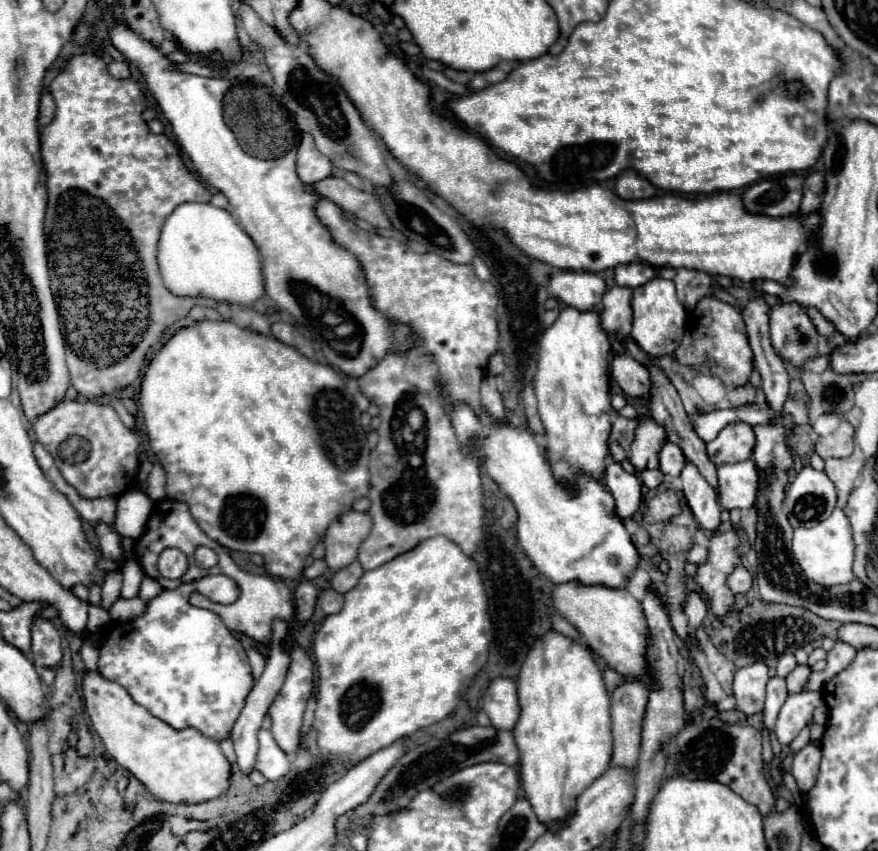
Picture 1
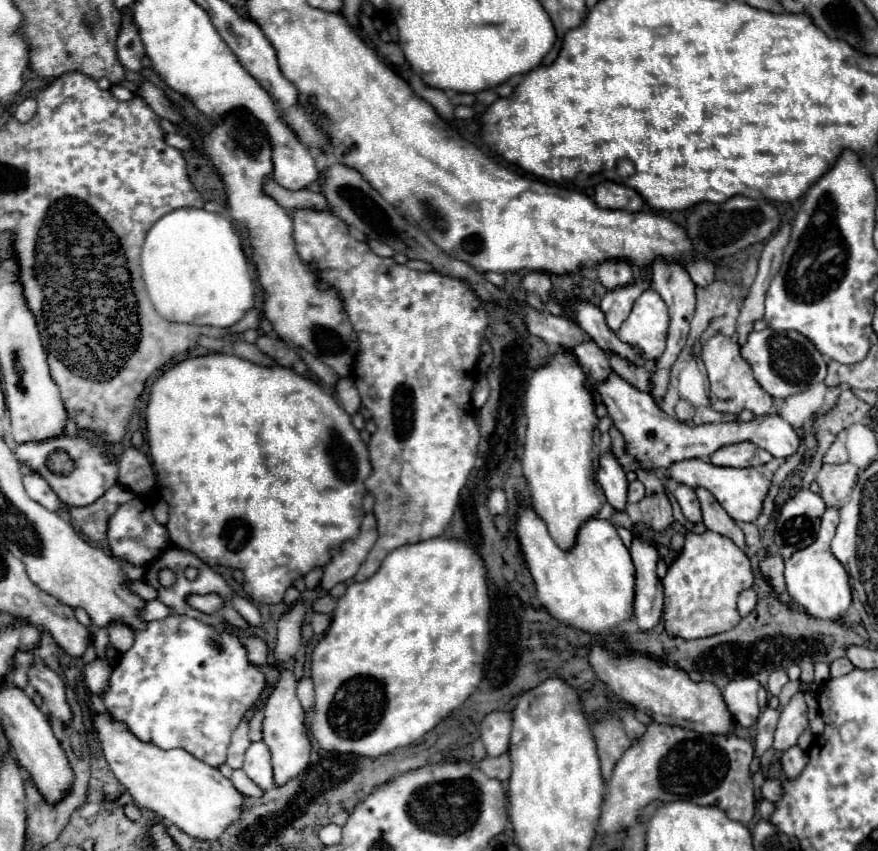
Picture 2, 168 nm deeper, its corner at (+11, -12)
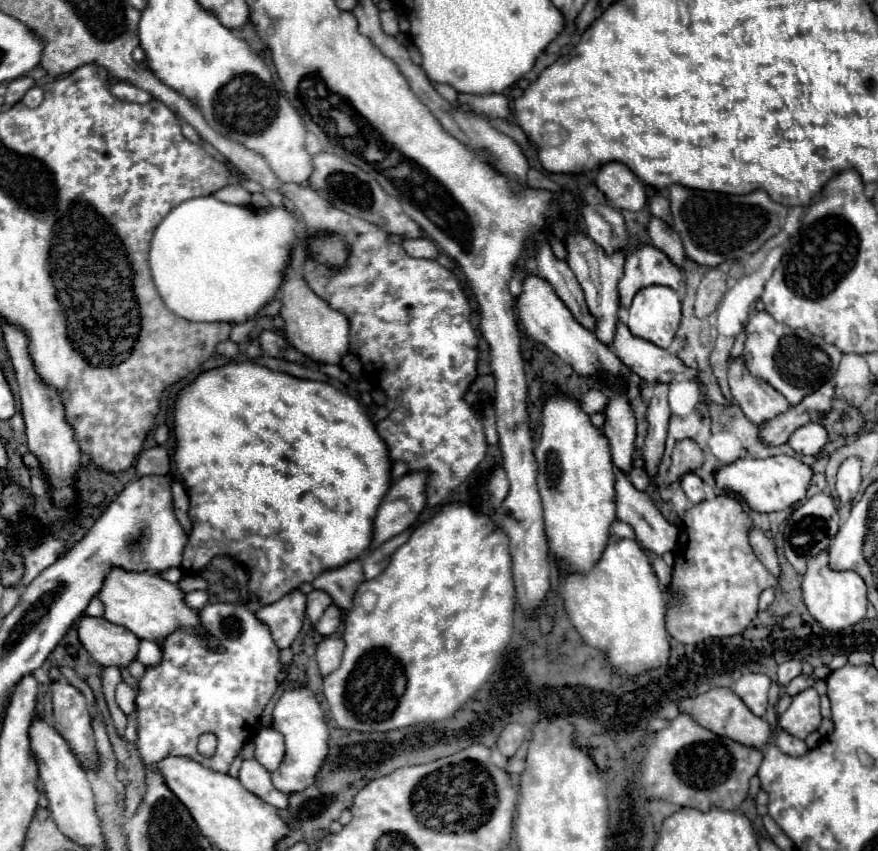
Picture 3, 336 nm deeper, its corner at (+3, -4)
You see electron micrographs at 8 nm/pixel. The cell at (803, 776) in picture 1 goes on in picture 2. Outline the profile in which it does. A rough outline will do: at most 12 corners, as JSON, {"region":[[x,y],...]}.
{"region":[[791,746],[779,758],[787,778],[807,766],[807,752]]}

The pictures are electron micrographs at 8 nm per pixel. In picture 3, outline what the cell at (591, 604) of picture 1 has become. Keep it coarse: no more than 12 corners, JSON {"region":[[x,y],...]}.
{"region":[[725,686],[679,700],[699,726],[761,748],[771,726]]}

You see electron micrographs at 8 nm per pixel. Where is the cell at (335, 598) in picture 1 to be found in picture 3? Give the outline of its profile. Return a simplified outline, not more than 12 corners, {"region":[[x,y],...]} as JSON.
{"region":[[335,604],[325,610],[317,624],[321,636],[331,636],[343,622]]}

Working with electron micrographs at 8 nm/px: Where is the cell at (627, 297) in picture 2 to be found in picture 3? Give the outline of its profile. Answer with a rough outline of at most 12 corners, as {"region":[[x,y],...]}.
{"region":[[655,246],[625,258],[619,304],[653,284],[679,288],[679,268]]}

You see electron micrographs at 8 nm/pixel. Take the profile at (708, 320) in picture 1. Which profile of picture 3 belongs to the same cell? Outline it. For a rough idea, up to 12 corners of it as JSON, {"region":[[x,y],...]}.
{"region":[[729,360],[735,402],[753,424],[789,408],[783,394]]}

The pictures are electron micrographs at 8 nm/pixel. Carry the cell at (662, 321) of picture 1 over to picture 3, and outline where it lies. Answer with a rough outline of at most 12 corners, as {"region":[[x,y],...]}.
{"region":[[669,286],[637,292],[631,334],[667,348],[681,322]]}

